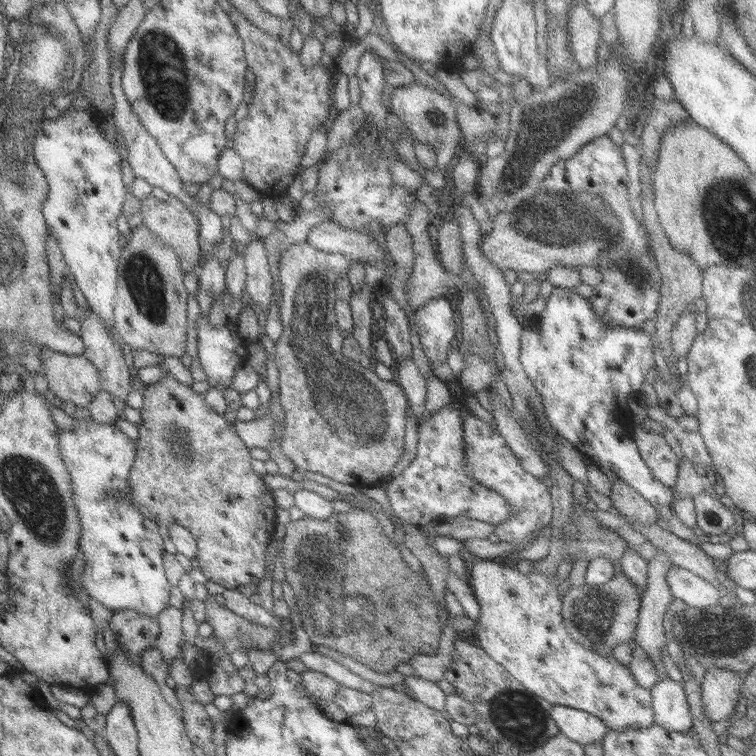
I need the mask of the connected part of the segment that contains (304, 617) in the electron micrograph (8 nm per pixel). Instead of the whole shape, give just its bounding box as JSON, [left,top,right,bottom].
[281,505,442,674]

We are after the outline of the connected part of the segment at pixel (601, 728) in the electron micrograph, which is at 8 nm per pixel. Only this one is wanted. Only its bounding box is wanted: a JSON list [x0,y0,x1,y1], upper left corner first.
[549,705,607,746]

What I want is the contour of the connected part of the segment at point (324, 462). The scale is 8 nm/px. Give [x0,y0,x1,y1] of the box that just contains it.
[273,241,409,490]

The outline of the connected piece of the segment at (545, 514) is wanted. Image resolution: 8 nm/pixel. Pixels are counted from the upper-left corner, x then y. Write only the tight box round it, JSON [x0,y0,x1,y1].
[462,408,552,551]

